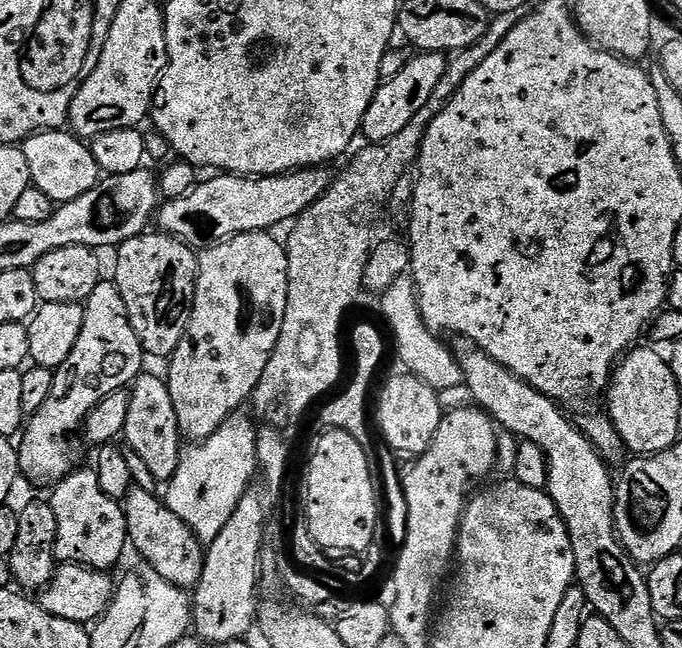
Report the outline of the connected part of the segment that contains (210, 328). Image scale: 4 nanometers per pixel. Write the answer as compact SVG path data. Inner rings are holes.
M271 231L244 232L205 247L199 253L192 317L178 350L174 350L167 361L166 373L170 398L174 398L174 414L178 414L180 434L185 441L210 438L229 416L243 409L240 407L251 401L262 370L266 370L266 362L270 362L270 354L282 330L288 297L288 249L272 235Z

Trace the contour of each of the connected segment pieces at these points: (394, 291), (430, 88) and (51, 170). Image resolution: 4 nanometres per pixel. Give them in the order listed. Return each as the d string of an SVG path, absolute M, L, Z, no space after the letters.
M403 276L394 281L380 297L380 308L384 311L384 318L394 336L396 352L403 368L407 373L417 376L437 392L460 388L464 375L455 353L439 341L432 333L421 316L420 304L417 302L416 286L411 277Z
M420 52L414 55L409 64L404 64L392 77L381 83L380 89L374 94L370 106L366 110L362 136L367 143L381 144L386 138L394 138L398 130L406 130L406 122L426 106L430 94L438 87L438 78L446 70L448 60L443 52Z
M49 130L36 132L23 141L26 154L26 166L30 166L32 187L42 190L53 205L74 202L74 198L82 198L82 194L94 190L102 179L98 162L94 162L91 147L81 137L68 130Z

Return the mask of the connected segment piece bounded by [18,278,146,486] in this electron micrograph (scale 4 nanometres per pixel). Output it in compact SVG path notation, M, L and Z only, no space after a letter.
M101 279L100 284L94 286L94 294L90 294L84 304L82 334L78 334L78 342L74 342L70 358L66 358L66 362L55 369L50 398L46 398L46 402L42 402L40 409L31 413L23 425L18 440L21 477L32 484L55 486L71 472L77 471L82 464L81 441L77 433L83 429L84 421L94 406L106 398L106 394L127 389L141 375L143 368L140 367L144 360L145 350L138 342L138 334L134 334L130 326L126 302L122 302L118 286L111 279Z

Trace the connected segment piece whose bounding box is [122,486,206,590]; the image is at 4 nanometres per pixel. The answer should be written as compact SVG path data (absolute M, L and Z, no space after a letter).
M133 486L122 501L128 539L131 547L141 556L143 563L149 568L158 570L166 582L185 590L195 589L202 578L204 569L205 545L199 536L195 536L190 526L168 508L163 499L159 500L156 492L147 492Z

